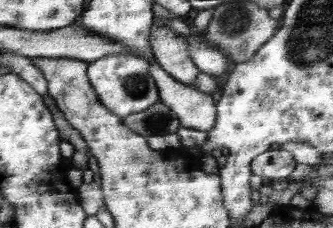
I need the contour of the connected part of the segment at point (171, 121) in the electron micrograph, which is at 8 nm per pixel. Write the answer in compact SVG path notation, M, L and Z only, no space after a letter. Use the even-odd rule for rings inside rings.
M157 102L152 107L121 119L121 123L133 133L147 138L151 135L169 135L180 127L178 119L168 107Z

